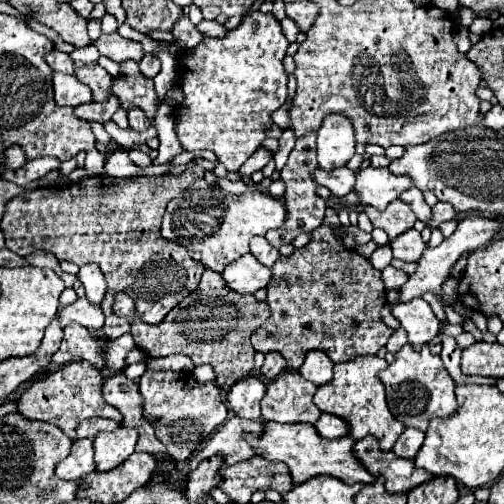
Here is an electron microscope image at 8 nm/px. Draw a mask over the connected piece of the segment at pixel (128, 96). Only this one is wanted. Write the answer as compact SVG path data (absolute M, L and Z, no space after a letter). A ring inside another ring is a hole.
M121 62L121 72L117 78L113 78L113 94L121 100L121 106L125 110L139 106L147 112L149 120L155 114L157 108L157 94L153 80L143 78L139 72L137 62Z

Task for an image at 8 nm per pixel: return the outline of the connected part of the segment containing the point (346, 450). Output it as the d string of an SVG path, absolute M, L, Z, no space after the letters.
M263 422L263 430L261 434L243 434L243 438L247 442L251 442L251 448L255 450L257 456L267 458L267 460L279 460L285 462L291 478L295 484L301 484L313 476L325 474L325 476L335 476L339 480L343 480L345 484L369 484L375 480L373 474L369 474L359 460L353 456L353 438L351 436L343 436L343 438L335 438L335 440L323 440L319 436L319 432L315 430L315 426L283 426L279 422Z

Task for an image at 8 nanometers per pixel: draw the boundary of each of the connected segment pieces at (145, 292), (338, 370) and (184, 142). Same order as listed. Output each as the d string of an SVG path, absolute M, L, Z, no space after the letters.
M199 164L189 166L183 174L165 174L165 176L137 176L137 178L111 178L111 176L91 176L83 178L81 182L67 184L67 186L51 186L51 188L35 188L21 192L17 198L11 198L5 206L5 214L1 220L1 230L5 234L5 244L11 252L19 256L27 256L35 250L47 250L57 256L57 260L67 260L77 266L83 266L85 262L99 264L105 280L107 280L107 296L101 302L105 324L103 332L109 340L115 340L123 336L123 322L125 332L129 332L129 320L121 320L111 312L111 304L117 292L127 292L137 306L137 312L141 312L143 322L147 324L159 324L167 312L177 306L187 294L197 290L203 264L193 260L187 250L183 250L175 242L167 242L161 236L161 220L163 210L167 208L167 202L171 198L177 198L187 190L195 180L201 180L205 170Z
M379 356L351 358L351 362L335 364L335 376L331 382L323 384L315 392L315 404L321 412L341 416L349 422L349 434L357 440L373 434L381 442L381 450L391 450L405 430L389 412L385 402L385 386L377 378L377 372L387 368L387 360Z
M253 10L243 16L235 30L227 30L223 38L203 36L201 44L187 50L187 56L179 54L179 76L177 86L185 94L185 100L173 108L175 132L183 150L213 150L221 164L229 172L237 172L243 162L263 144L267 130L273 124L271 114L281 108L287 100L287 74L283 72L281 60L287 52L287 38L281 32L279 20L269 12L263 14Z

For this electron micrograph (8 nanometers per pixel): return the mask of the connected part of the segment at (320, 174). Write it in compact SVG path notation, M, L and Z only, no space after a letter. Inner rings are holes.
M341 166L339 170L331 170L331 172L315 170L313 178L319 186L327 186L339 198L353 192L353 186L355 186L355 172L349 170L347 166Z

